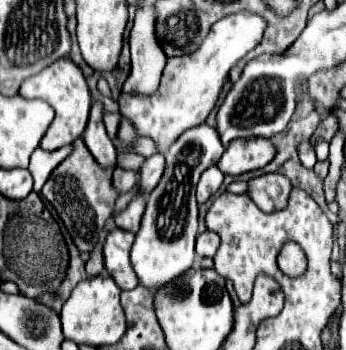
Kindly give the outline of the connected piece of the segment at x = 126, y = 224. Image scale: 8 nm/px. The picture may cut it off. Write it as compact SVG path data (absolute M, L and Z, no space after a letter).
M145 197L133 199L133 201L127 205L127 209L115 217L115 225L117 225L119 229L137 233L139 227L141 227L141 217L143 217L143 213L145 213L145 205L147 205L147 199L145 199Z

